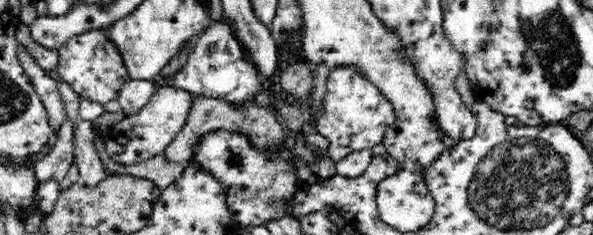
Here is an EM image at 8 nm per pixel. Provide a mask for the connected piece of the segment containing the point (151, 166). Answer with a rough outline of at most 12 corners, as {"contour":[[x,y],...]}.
{"contour":[[102,141],[96,148],[105,176],[128,174],[164,189],[186,164],[163,153],[142,163],[122,165],[107,156]]}

